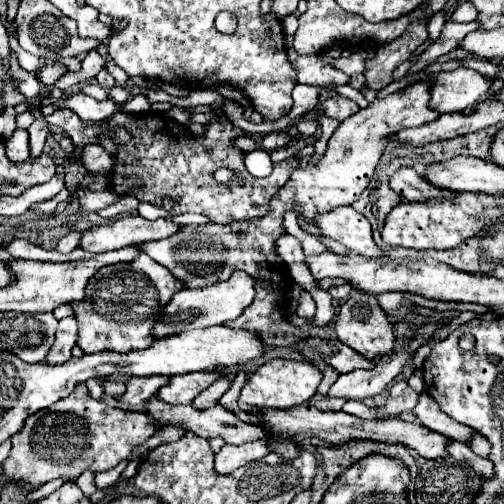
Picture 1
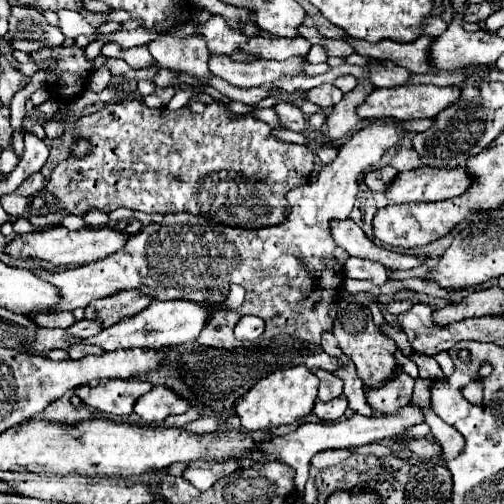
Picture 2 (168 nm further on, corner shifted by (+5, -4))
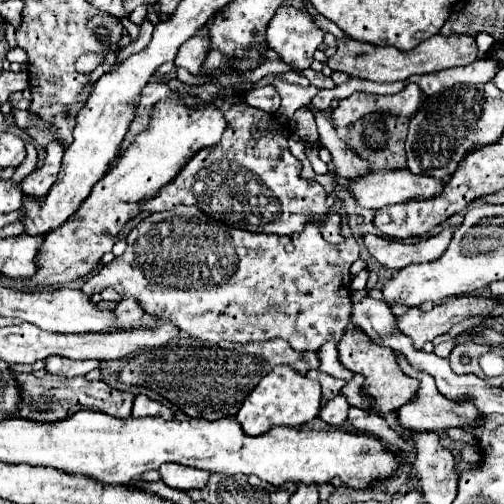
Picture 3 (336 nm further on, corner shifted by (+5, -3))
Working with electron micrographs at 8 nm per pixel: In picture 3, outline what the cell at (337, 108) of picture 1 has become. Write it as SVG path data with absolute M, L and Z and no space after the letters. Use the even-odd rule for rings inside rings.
M275 81L273 85L277 87L277 91L281 95L281 106L275 116L284 126L288 124L299 107L303 107L303 105L307 107L311 103L311 99L321 91L315 85L303 87L303 85L291 85L285 81Z

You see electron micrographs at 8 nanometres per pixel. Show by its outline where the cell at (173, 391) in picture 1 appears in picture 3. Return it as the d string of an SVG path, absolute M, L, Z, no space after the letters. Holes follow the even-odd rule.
M137 395L133 401L133 407L135 407L133 409L135 417L163 417L163 419L175 417L175 413L167 405L161 405L159 401L149 399L147 395Z

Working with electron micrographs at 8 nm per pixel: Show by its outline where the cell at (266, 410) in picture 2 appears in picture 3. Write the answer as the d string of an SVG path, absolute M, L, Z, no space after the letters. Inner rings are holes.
M275 367L271 375L265 375L259 385L249 393L237 411L237 421L247 435L263 435L275 425L299 427L317 417L321 409L321 387L319 381L291 371L291 367Z

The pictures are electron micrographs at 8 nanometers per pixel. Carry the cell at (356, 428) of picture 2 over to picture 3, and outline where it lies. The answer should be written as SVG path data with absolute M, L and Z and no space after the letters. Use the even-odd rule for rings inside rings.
M397 353L397 357L399 357L399 365L403 367L403 371L405 371L407 375L413 375L413 377L417 377L417 379L421 381L419 393L417 393L409 403L405 403L403 407L399 407L399 409L395 411L395 413L397 413L397 415L395 415L395 421L397 421L397 425L399 425L401 429L405 429L405 431L443 431L443 429L447 429L447 427L461 427L463 423L473 423L475 419L479 419L479 411L475 409L473 403L449 401L447 397L443 397L443 395L439 393L439 389L435 387L435 379L433 379L431 375L415 371L415 369L405 361L403 355Z

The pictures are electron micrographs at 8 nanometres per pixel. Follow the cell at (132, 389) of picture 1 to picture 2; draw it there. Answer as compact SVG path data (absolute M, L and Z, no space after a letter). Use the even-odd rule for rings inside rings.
M107 380L103 384L87 386L81 384L75 388L75 394L81 402L103 414L113 414L115 418L127 418L133 412L133 406L139 396L149 392L153 386L145 380Z

